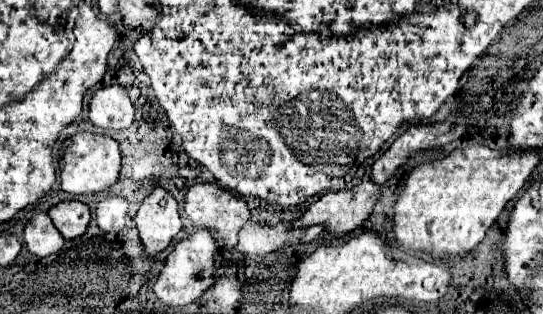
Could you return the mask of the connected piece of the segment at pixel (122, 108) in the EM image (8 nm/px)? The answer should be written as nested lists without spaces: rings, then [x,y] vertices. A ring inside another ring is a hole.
[[[120,84],[102,86],[90,98],[90,122],[104,130],[122,130],[134,122],[134,104]]]

